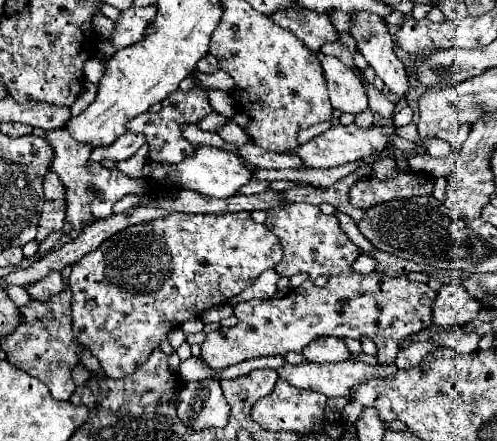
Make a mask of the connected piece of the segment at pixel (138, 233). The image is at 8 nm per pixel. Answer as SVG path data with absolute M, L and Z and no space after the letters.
M174 212L166 218L144 222L140 226L128 226L108 240L104 240L94 252L88 252L72 266L72 318L74 336L100 360L108 378L124 378L136 372L148 356L160 348L160 342L172 328L192 316L200 316L212 306L226 304L232 296L240 294L268 268L274 268L282 260L282 248L278 236L264 224L254 222L248 212L236 214L182 214Z

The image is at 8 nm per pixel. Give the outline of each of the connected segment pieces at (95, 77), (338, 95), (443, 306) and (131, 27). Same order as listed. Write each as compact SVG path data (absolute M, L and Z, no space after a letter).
M86 60L84 62L84 76L86 76L86 82L98 84L100 78L104 76L104 64L102 64L102 60Z
M316 52L316 58L324 70L332 108L350 114L364 112L368 108L368 96L352 68L344 66L336 56L326 56L322 52Z
M444 284L438 290L438 298L432 308L432 320L442 328L466 326L478 316L478 312L480 302L472 298L462 284Z
M132 6L128 10L120 10L120 18L114 22L110 42L116 48L124 48L140 40L140 36L144 34L144 28L148 28L148 24L152 22L152 16L156 12L154 8L156 6L146 6L146 8Z

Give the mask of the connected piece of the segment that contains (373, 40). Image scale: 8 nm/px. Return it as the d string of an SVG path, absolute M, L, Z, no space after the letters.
M354 12L350 16L350 34L360 54L374 68L376 76L400 98L406 96L410 82L404 64L394 54L394 40L386 22L372 12Z

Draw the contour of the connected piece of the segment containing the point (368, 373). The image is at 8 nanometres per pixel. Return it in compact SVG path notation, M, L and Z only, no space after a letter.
M346 360L346 362L338 362L338 364L314 364L314 362L304 362L298 366L292 364L284 364L282 368L278 368L278 378L290 382L290 386L294 388L306 388L306 390L314 390L320 392L324 396L344 396L348 398L348 392L352 390L352 386L360 384L360 380L370 380L370 378L382 378L382 376L394 376L396 374L396 366L394 364L364 364L364 362L356 362L356 360Z

